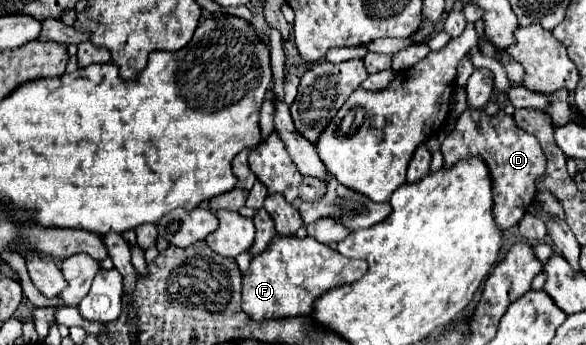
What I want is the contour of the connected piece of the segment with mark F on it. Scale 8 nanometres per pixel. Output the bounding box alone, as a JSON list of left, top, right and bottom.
[242,236,368,320]

